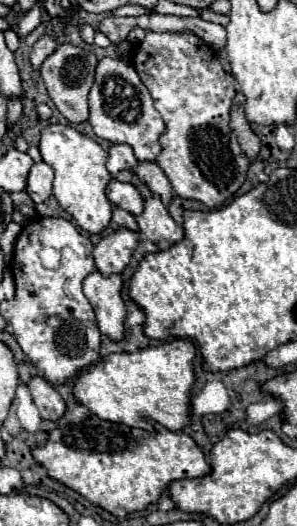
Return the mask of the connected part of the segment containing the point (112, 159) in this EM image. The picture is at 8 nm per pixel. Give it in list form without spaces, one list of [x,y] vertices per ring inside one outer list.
[[[112,145],[108,153],[110,153],[110,157],[108,157],[106,167],[112,175],[116,175],[118,171],[124,171],[124,169],[134,171],[134,167],[138,165],[138,159],[134,157],[132,147],[128,147],[128,145]]]

